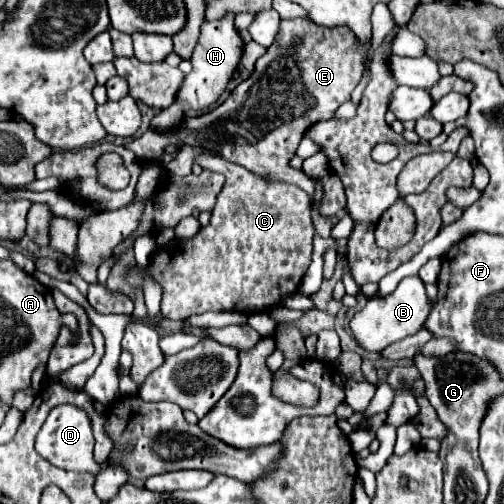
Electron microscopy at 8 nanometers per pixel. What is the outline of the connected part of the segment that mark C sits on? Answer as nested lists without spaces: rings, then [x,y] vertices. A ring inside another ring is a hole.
[[[198,156],[196,162],[202,166],[202,168],[208,168],[208,170],[220,170],[224,176],[226,176],[226,186],[224,190],[220,192],[218,196],[218,202],[216,202],[216,208],[212,210],[212,220],[210,220],[210,226],[202,228],[194,238],[190,240],[174,240],[170,242],[168,246],[160,246],[156,250],[156,254],[152,256],[150,260],[150,274],[162,284],[164,288],[164,296],[162,296],[162,314],[170,320],[186,320],[194,314],[204,314],[204,312],[242,312],[242,314],[258,314],[262,310],[268,310],[272,306],[278,306],[282,302],[284,296],[290,296],[298,290],[308,266],[310,266],[310,260],[312,260],[312,236],[314,236],[314,224],[312,224],[312,204],[310,204],[310,196],[300,190],[296,184],[286,184],[286,182],[278,182],[278,180],[268,180],[268,178],[262,178],[250,170],[246,170],[244,166],[238,166],[234,162],[228,162],[224,158],[212,158],[212,156]]]

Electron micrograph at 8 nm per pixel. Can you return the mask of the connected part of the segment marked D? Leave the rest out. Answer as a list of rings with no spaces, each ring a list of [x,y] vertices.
[[[60,404],[50,410],[42,430],[38,432],[36,438],[36,452],[46,458],[50,464],[64,468],[64,470],[74,470],[74,472],[88,472],[98,474],[102,467],[93,459],[95,439],[92,434],[92,420],[88,414],[72,404]]]

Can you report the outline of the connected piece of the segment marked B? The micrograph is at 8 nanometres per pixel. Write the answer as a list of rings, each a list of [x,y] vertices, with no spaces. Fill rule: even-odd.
[[[412,276],[412,278],[404,278],[392,294],[372,298],[372,302],[368,302],[352,318],[350,328],[364,350],[382,352],[386,346],[398,342],[400,338],[406,338],[408,334],[416,334],[416,330],[424,326],[432,308],[434,308],[434,302],[428,298],[422,280],[418,276]]]

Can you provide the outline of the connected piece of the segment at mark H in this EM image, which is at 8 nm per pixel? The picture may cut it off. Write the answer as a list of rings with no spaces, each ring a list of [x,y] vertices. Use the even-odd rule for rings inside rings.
[[[226,14],[222,20],[216,20],[216,22],[204,22],[200,28],[200,40],[198,40],[190,59],[194,68],[186,76],[176,102],[152,118],[150,130],[162,132],[162,134],[174,132],[184,122],[188,112],[202,110],[202,108],[208,108],[210,104],[214,104],[220,98],[220,94],[224,92],[224,82],[228,82],[228,78],[232,78],[230,74],[232,74],[232,70],[236,70],[236,60],[240,60],[242,48],[244,48],[244,42],[234,28],[232,14]]]

